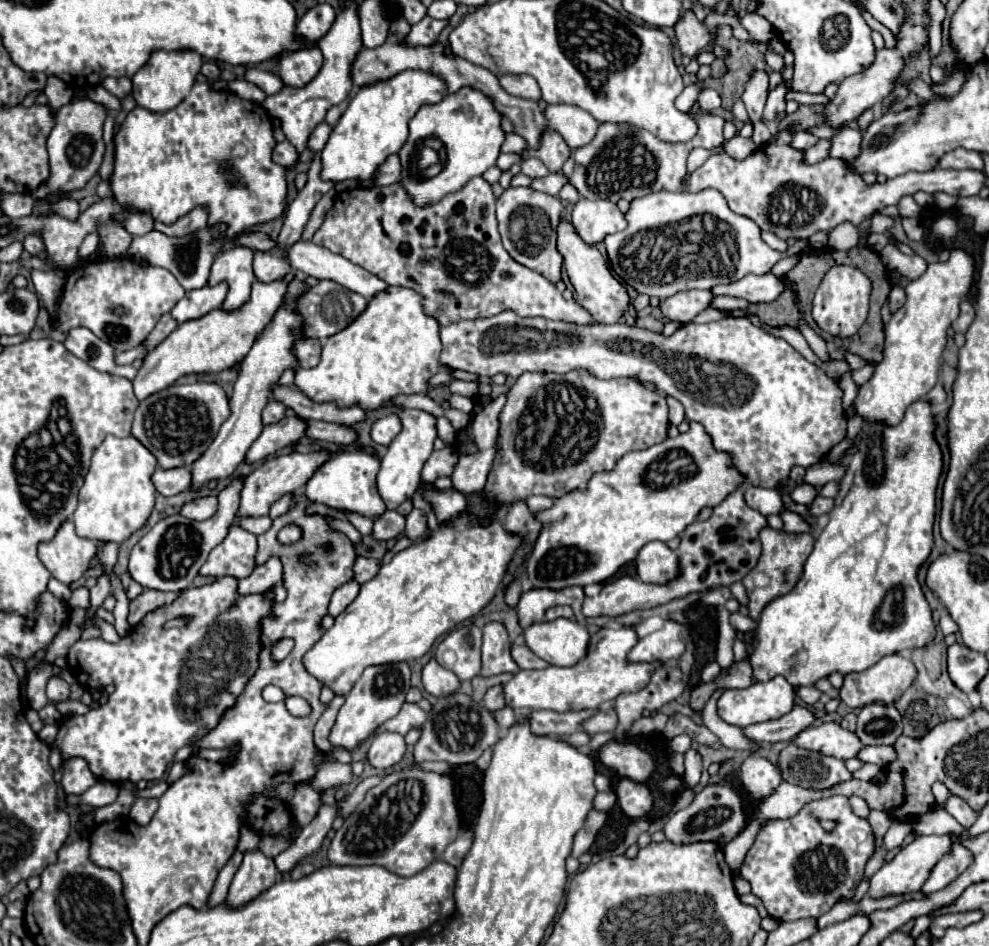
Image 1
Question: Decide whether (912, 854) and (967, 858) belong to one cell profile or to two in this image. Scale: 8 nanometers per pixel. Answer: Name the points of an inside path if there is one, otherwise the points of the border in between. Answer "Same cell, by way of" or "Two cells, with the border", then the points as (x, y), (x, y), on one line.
Two cells, with the border (921, 890), (921, 887), (923, 887), (928, 879), (931, 869), (943, 855), (951, 851), (953, 843)

